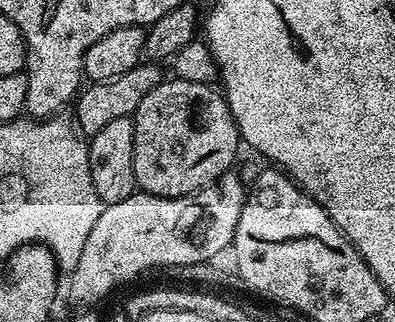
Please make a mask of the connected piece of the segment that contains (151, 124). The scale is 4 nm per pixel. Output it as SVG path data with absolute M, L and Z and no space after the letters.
M178 78L164 79L140 101L134 119L133 173L141 192L184 197L221 180L233 165L240 138L219 90Z

